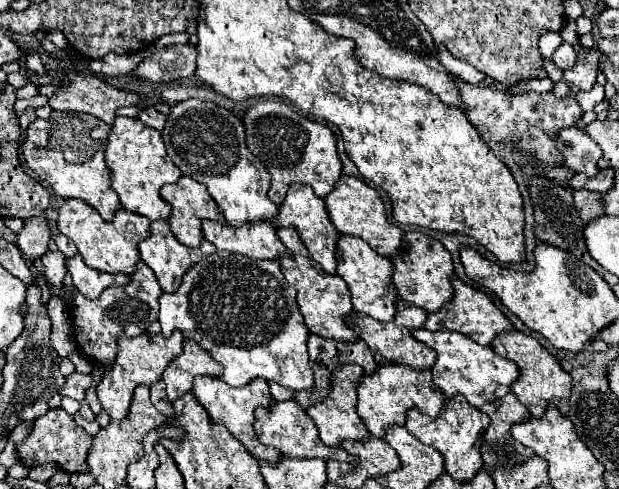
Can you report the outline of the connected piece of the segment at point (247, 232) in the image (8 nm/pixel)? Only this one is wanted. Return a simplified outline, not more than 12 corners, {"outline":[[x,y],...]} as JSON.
{"outline":[[203,221],[219,251],[277,261],[285,245],[267,221],[231,227]]}

